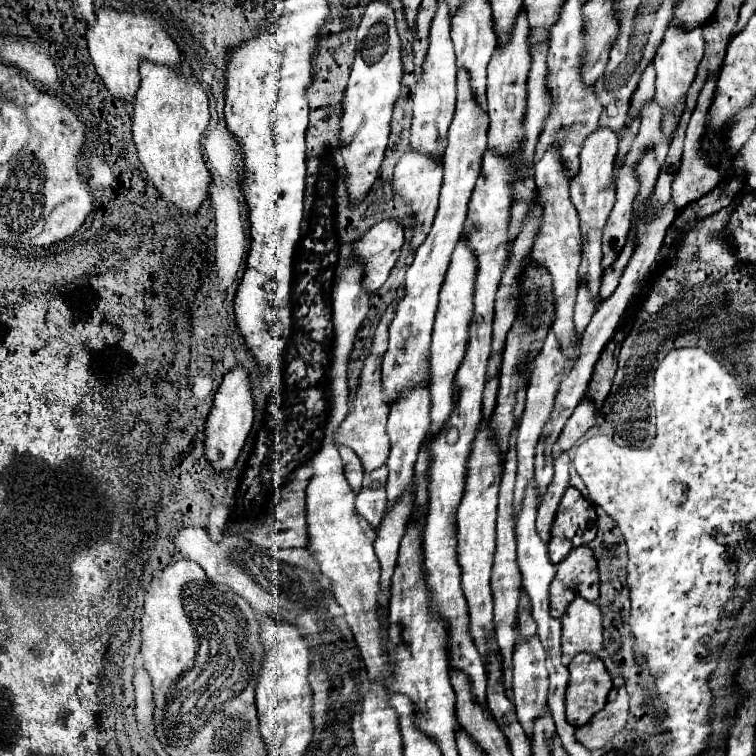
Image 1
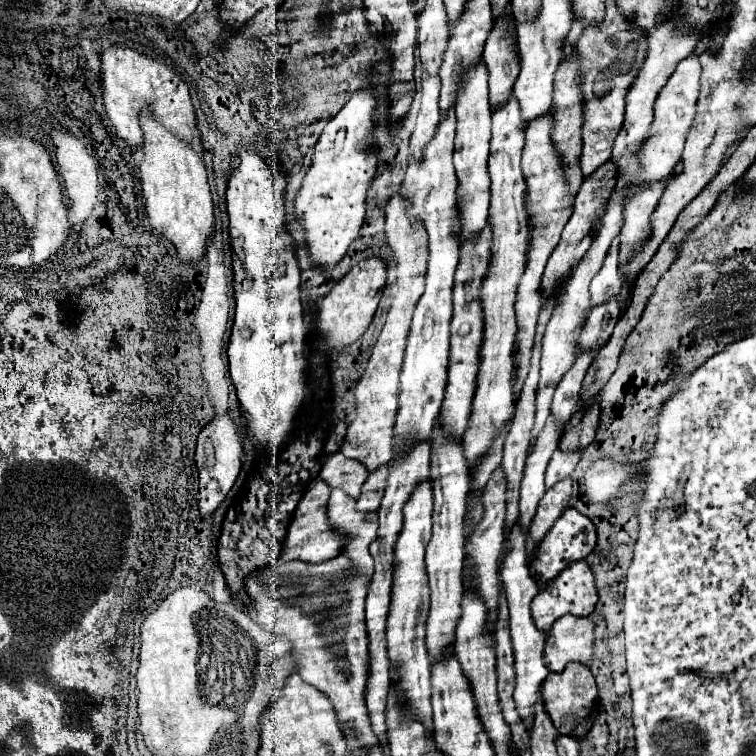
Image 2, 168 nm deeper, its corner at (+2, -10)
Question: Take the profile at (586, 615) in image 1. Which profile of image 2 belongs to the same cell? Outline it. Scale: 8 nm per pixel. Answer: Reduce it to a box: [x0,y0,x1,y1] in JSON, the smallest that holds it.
[544,615,594,673]

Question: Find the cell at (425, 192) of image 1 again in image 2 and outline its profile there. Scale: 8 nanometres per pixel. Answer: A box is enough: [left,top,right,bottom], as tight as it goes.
[340,193,428,473]

